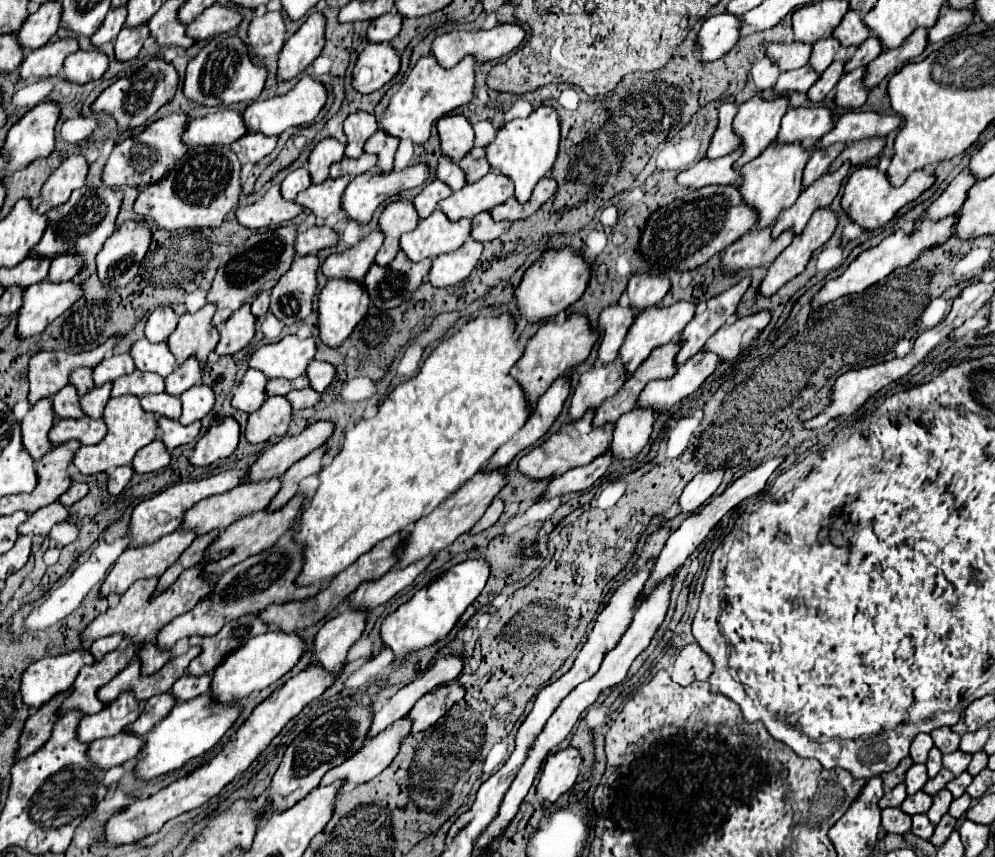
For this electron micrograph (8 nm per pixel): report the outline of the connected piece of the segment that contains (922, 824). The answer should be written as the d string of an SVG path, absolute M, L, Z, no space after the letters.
M918 814L918 816L912 816L912 828L910 830L914 836L918 836L922 840L930 840L934 826L930 824L930 820L924 814Z

